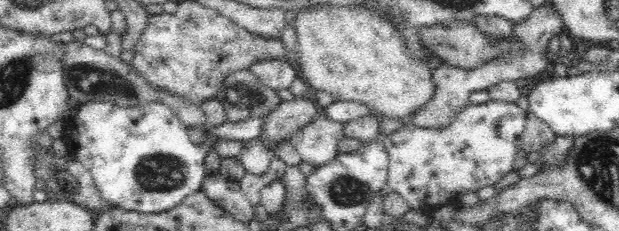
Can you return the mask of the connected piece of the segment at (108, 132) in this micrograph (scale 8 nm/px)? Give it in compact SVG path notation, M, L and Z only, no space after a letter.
M88 101L79 104L79 109L72 116L67 113L64 124L64 141L69 152L92 174L97 192L104 203L128 211L142 213L162 213L172 209L188 197L196 193L206 176L204 158L208 150L214 148L216 140L250 141L257 139L267 116L255 117L241 122L226 121L208 129L206 141L194 144L188 138L188 128L181 119L163 103L152 102L136 106L114 105L111 101Z

